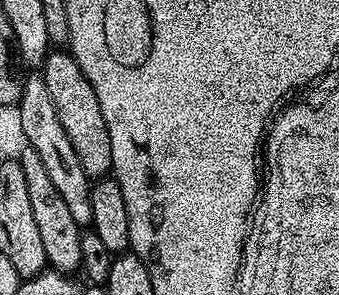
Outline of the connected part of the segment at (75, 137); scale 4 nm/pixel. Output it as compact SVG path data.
M67 51L48 52L41 66L41 75L45 79L45 87L49 87L57 119L61 119L61 127L65 127L69 143L73 143L73 151L77 151L77 160L81 167L85 167L85 175L103 179L112 172L113 151L109 143L109 127L105 127L105 115L101 115L101 103L97 99L97 91L93 91L93 83L85 79L85 71L81 71L74 56L70 52L63 52Z

